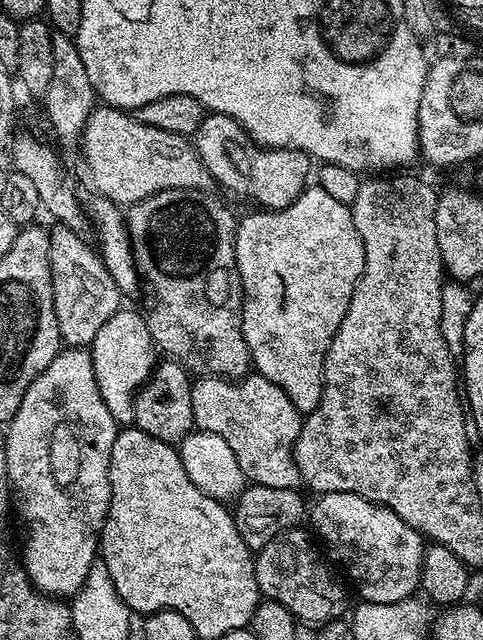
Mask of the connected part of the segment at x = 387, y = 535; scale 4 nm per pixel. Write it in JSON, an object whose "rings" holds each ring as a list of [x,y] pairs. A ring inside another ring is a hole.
{"rings":[[[326,492],[319,497],[316,505],[310,508],[311,531],[318,537],[319,543],[332,551],[331,559],[338,565],[339,571],[352,579],[354,587],[360,591],[359,599],[370,604],[393,604],[399,600],[409,599],[412,591],[420,588],[420,571],[424,565],[424,550],[426,547],[425,537],[421,536],[394,510],[384,508],[381,504],[370,502],[358,494],[346,494],[345,492]]]}

